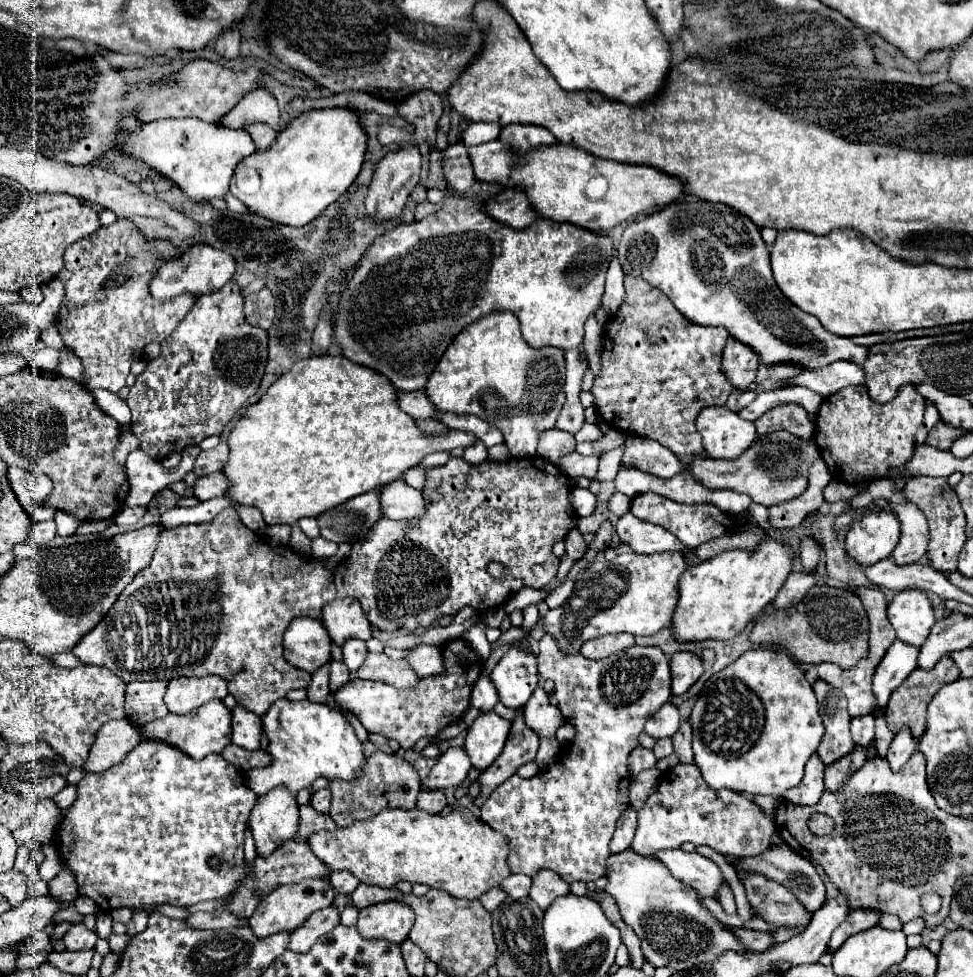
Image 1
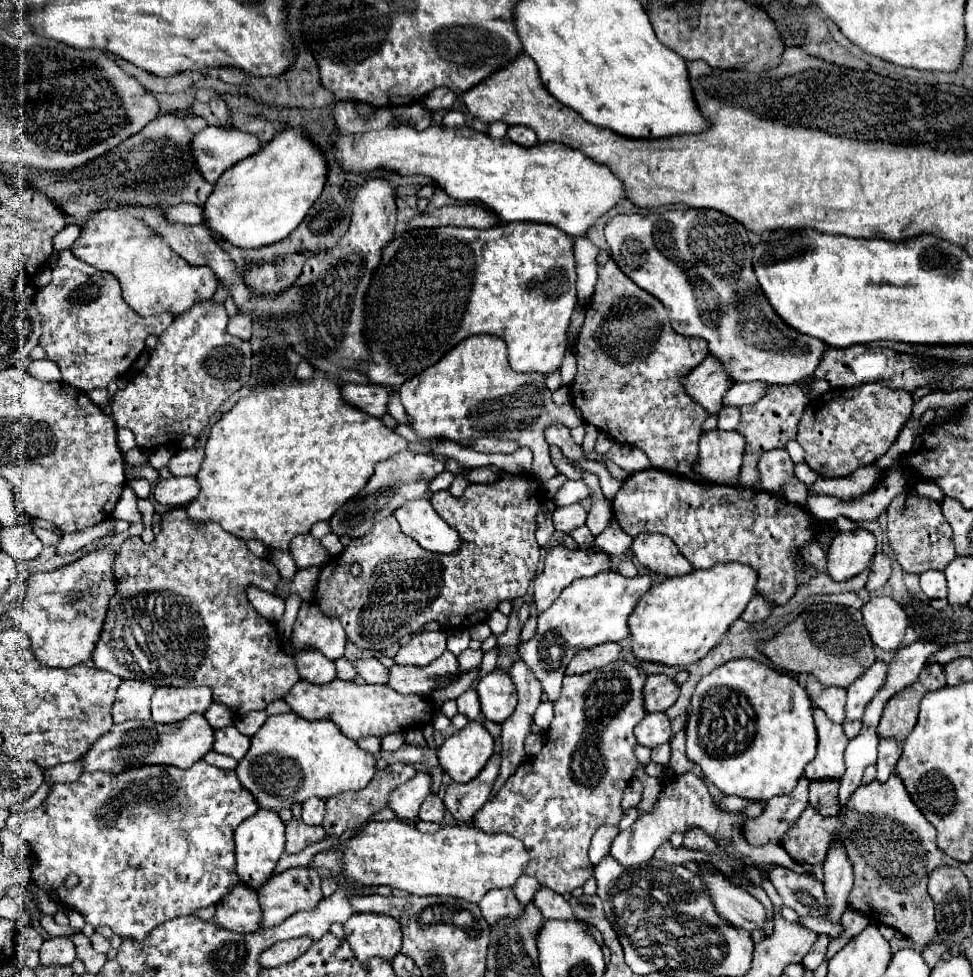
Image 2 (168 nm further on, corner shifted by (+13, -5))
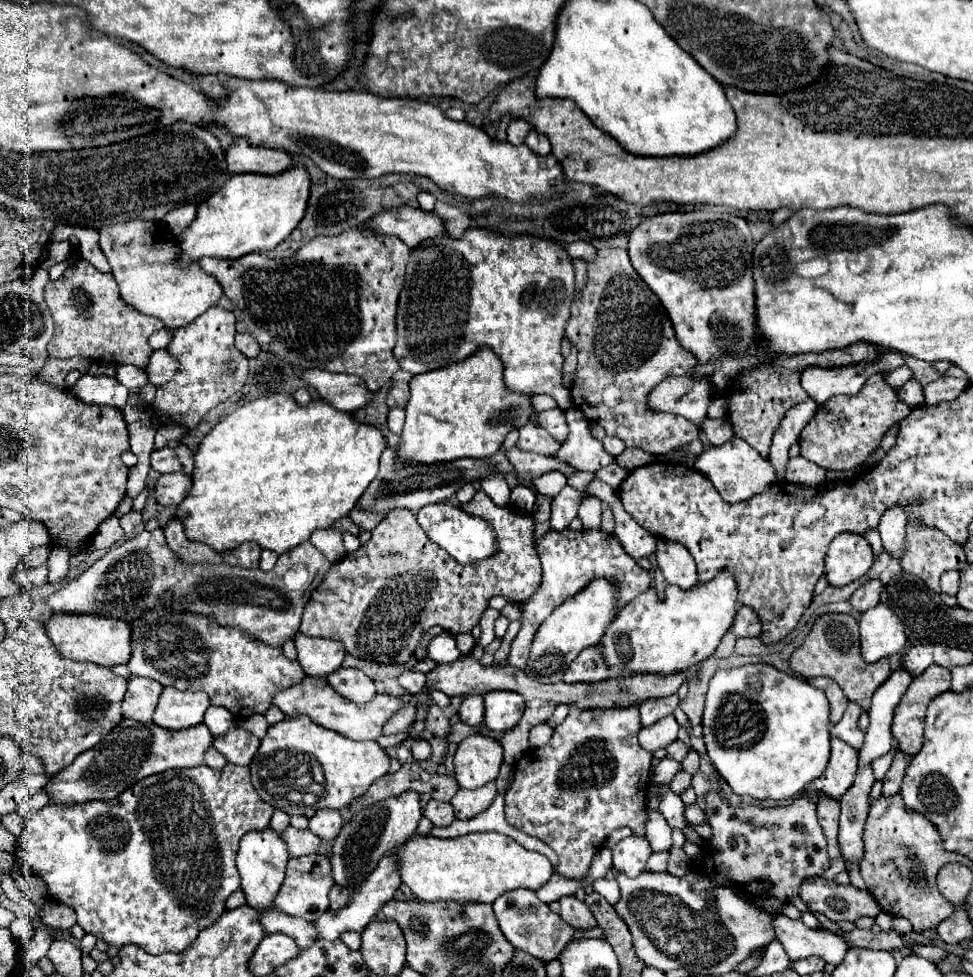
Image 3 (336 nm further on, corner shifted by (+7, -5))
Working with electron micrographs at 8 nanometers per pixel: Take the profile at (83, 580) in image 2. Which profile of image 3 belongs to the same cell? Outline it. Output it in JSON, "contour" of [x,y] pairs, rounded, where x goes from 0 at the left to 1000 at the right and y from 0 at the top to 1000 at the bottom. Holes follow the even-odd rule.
{"contour":[[[54,626],[54,631],[46,637],[46,647],[57,659],[59,667],[65,673],[77,678],[96,678],[102,682],[116,682],[116,680],[131,680],[135,671],[135,643],[126,635],[116,635],[104,628],[67,628]]]}

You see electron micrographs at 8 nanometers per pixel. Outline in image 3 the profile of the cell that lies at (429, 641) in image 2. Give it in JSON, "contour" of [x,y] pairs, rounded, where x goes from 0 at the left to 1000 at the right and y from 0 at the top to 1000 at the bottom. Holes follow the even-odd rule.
{"contour":[[[453,647],[439,659],[439,673],[443,673],[449,680],[466,678],[474,671],[474,667],[468,661],[468,653],[461,647]]]}

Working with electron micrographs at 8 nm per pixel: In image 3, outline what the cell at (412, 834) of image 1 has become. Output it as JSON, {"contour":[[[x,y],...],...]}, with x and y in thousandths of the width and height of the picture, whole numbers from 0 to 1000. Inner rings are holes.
{"contour":[[[496,852],[496,854],[478,854],[472,858],[447,858],[447,856],[433,856],[422,854],[412,868],[404,870],[404,876],[408,880],[408,893],[414,905],[422,909],[427,919],[431,921],[470,921],[470,923],[507,923],[517,913],[529,911],[529,909],[544,909],[552,911],[556,905],[560,905],[566,895],[568,886],[562,876],[540,870],[533,862],[529,862],[525,856],[511,854],[511,852]]]}

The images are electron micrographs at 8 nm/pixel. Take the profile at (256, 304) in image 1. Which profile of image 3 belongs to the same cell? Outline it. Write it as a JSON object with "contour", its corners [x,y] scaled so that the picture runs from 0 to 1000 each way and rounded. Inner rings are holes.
{"contour":[[[244,340],[244,344],[242,344],[242,354],[244,354],[254,366],[260,366],[262,360],[268,358],[268,356],[266,356],[266,350],[264,350],[260,344],[256,344],[256,340]]]}

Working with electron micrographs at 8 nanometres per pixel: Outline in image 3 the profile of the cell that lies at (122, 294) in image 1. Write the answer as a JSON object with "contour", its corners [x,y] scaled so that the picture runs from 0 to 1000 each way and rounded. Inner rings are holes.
{"contour":[[[79,270],[69,274],[63,285],[57,289],[52,287],[46,293],[46,309],[57,325],[57,342],[48,354],[50,364],[57,366],[91,366],[94,371],[116,371],[122,373],[137,373],[149,377],[155,364],[153,344],[168,336],[168,330],[157,323],[149,323],[126,309],[122,295],[118,291],[116,280],[94,276],[89,270]],[[83,280],[79,287],[83,293],[75,293],[73,282]]]}

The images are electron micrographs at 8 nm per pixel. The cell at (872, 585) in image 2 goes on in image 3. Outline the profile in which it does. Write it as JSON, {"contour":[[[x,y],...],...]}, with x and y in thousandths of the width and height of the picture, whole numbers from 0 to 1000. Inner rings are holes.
{"contour":[[[899,592],[899,594],[893,594],[889,596],[885,602],[879,604],[879,608],[875,610],[875,618],[879,624],[883,626],[889,626],[893,622],[899,622],[903,618],[903,608],[905,608],[905,594]]]}

